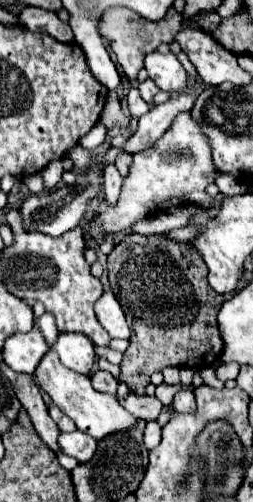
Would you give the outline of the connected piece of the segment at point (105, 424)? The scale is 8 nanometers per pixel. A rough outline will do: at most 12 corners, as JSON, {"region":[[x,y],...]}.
{"region":[[55,317],[37,327],[49,351],[35,379],[79,431],[101,441],[139,419],[87,375],[59,363]]}

